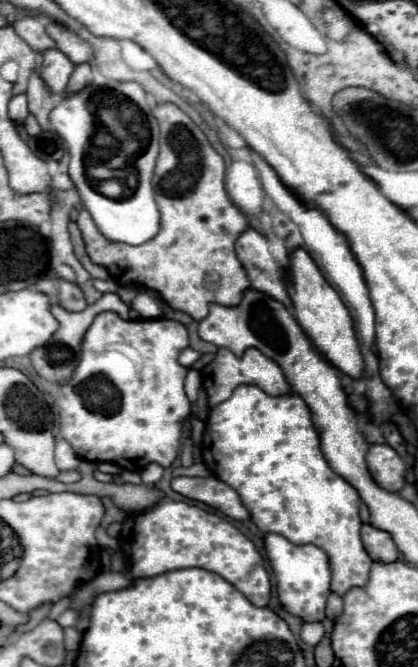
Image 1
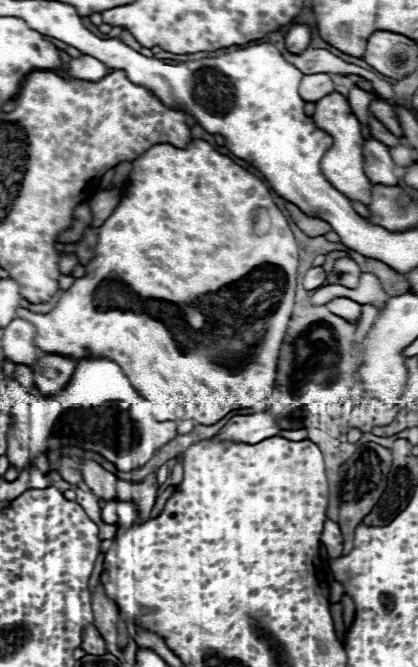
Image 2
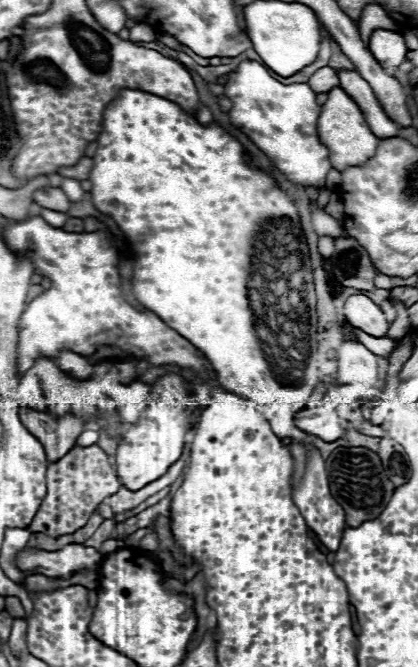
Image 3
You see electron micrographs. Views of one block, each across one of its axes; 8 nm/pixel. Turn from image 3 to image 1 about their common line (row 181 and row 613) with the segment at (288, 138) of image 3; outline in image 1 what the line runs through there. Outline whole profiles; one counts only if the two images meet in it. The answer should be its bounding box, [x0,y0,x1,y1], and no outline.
[264,534,330,622]

